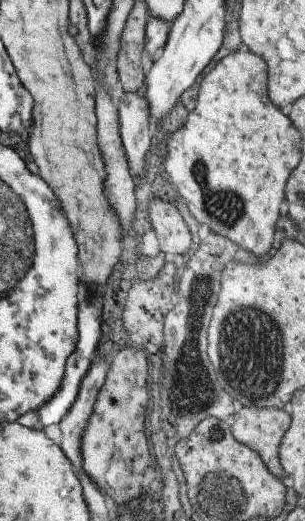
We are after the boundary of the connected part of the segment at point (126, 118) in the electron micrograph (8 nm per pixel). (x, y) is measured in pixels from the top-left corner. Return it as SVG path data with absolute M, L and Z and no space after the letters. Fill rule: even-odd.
M144 86L137 91L123 92L116 110L120 142L132 177L142 177L145 173L143 155L151 145L148 127L149 107L143 99L143 93Z

